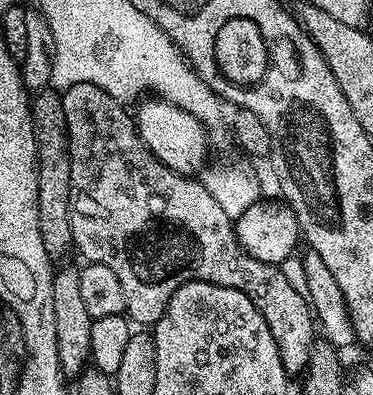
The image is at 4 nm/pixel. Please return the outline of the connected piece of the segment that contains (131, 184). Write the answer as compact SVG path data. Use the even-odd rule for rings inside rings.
M77 84L62 92L66 137L70 139L72 186L70 187L70 225L73 247L83 261L108 266L124 290L125 315L135 325L152 326L162 317L172 294L190 280L208 282L232 290L240 290L264 314L272 338L280 350L286 375L298 378L303 375L308 354L316 339L316 320L307 297L292 287L277 264L260 262L240 246L234 233L234 220L224 214L224 206L208 194L201 179L181 176L151 156L146 144L138 136L135 121L125 112L119 101L100 90L100 86Z

